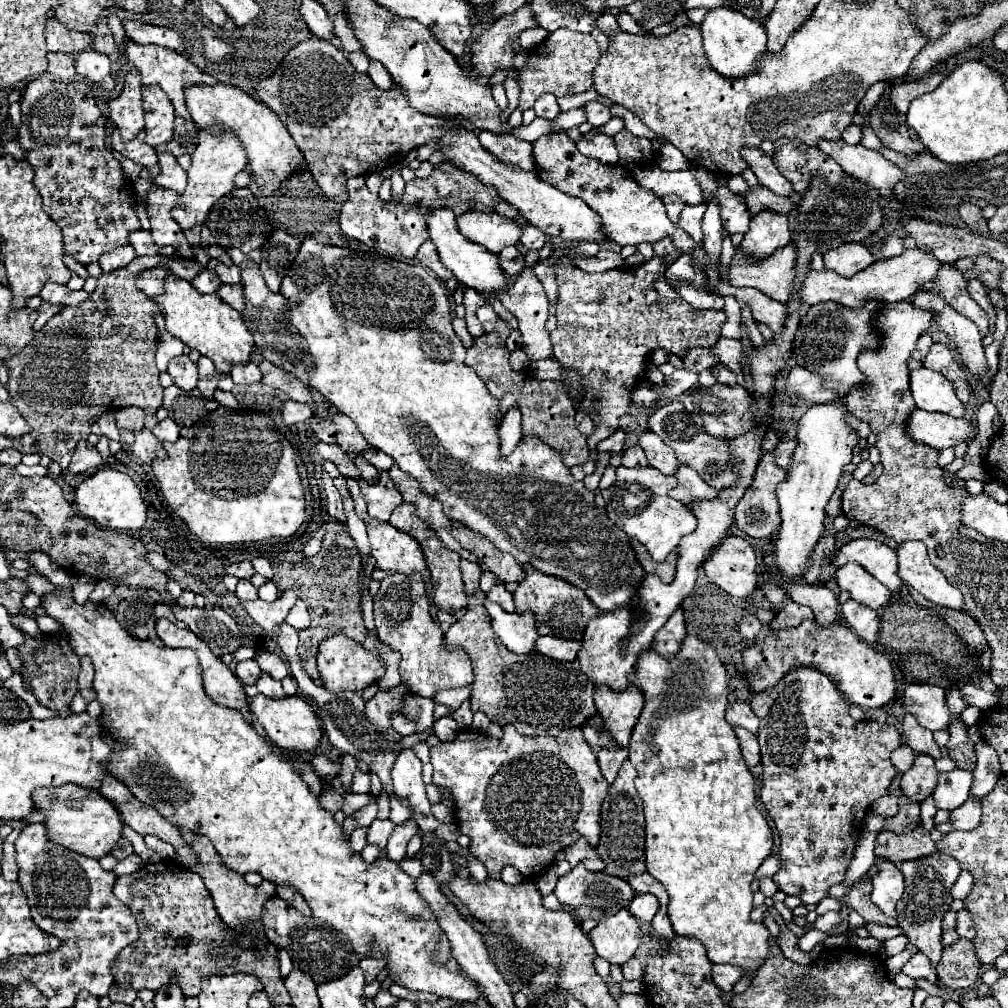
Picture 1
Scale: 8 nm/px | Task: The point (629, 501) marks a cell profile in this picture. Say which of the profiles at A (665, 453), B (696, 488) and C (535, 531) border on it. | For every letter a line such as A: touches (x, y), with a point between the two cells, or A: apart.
A: touches (661, 471)
B: touches (672, 496)
C: touches (615, 524)

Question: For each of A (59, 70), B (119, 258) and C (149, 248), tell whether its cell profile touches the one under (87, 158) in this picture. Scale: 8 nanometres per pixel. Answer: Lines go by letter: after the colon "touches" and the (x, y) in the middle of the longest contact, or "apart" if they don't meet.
A: touches (60, 78)
B: touches (112, 250)
C: touches (132, 232)

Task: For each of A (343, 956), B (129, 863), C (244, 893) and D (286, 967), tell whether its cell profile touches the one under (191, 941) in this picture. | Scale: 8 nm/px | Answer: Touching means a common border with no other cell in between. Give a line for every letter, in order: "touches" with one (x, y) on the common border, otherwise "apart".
A: touches (266, 936)
B: touches (132, 872)
C: touches (215, 907)
D: touches (279, 965)

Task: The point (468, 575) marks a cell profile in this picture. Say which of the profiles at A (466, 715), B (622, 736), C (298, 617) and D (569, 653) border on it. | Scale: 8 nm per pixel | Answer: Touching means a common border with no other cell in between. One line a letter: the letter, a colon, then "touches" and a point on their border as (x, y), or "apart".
A: touches (471, 706)
B: touches (593, 700)
C: apart
D: touches (553, 658)

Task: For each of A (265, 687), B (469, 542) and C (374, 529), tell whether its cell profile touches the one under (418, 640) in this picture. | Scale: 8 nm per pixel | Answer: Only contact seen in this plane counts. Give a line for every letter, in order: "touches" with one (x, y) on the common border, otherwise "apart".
A: apart
B: apart
C: touches (411, 573)

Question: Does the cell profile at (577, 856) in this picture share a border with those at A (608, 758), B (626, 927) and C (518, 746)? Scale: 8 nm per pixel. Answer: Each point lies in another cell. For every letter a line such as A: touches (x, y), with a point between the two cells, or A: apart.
A: apart
B: apart
C: touches (577, 840)

